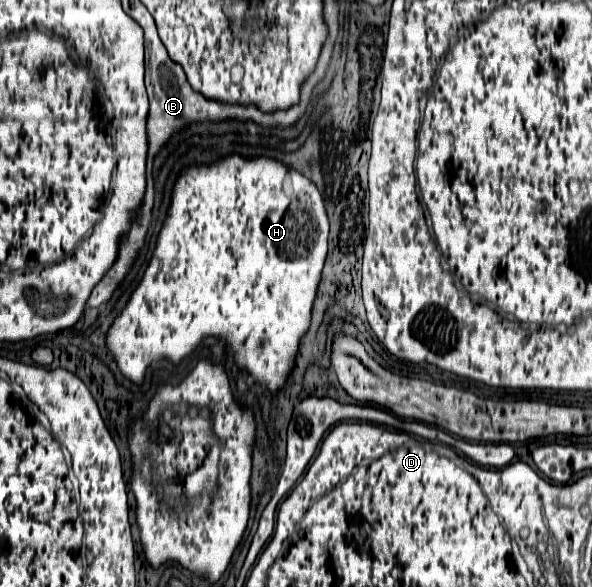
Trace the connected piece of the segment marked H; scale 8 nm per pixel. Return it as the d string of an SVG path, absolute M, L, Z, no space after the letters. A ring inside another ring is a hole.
M232 154L216 164L210 164L210 166L186 168L174 186L172 208L168 212L166 224L158 236L158 244L156 244L154 256L150 260L150 268L146 270L140 286L136 288L136 292L128 300L122 316L118 316L108 330L108 338L106 338L108 352L114 356L120 372L126 378L140 384L144 380L146 368L154 360L168 356L172 362L180 362L184 356L188 356L198 346L198 342L204 336L216 336L216 338L222 338L228 342L228 346L232 348L232 352L236 356L236 364L246 368L268 390L272 386L282 386L294 366L294 358L296 358L300 340L310 326L310 310L312 310L312 304L316 298L316 288L318 288L320 272L322 272L322 266L326 260L326 250L328 250L328 216L324 210L324 202L322 202L322 196L320 196L318 188L314 186L314 182L308 180L306 176L302 176L300 172L296 172L296 170L290 172L282 162L276 162L272 158L244 160L238 154Z

